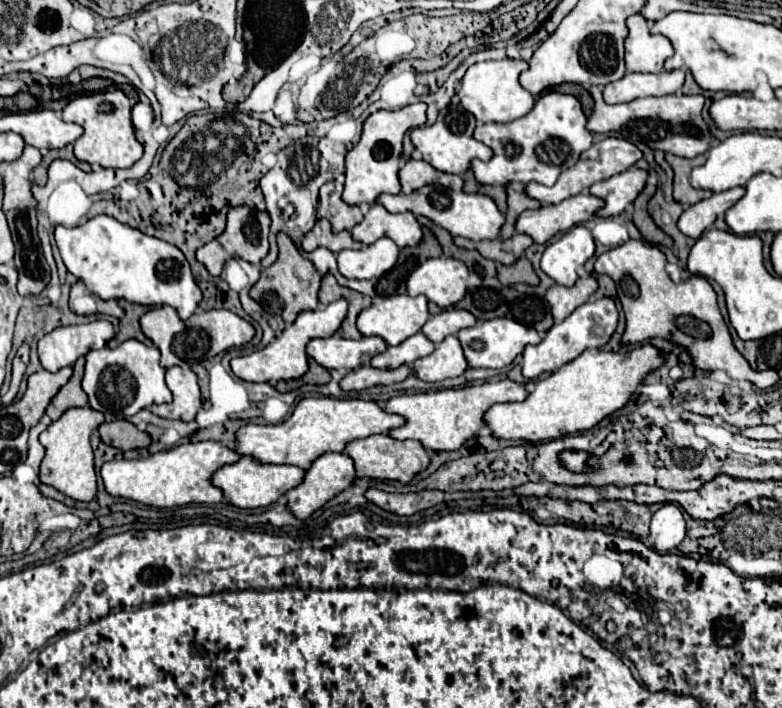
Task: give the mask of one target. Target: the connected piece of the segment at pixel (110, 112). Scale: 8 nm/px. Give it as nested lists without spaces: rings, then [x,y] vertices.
[[[119,89],[89,93],[73,99],[63,109],[63,121],[79,123],[85,129],[85,133],[75,141],[75,157],[79,161],[87,161],[89,165],[99,163],[101,167],[127,169],[133,167],[143,155],[143,145],[137,141],[131,123],[131,103],[127,95]]]

